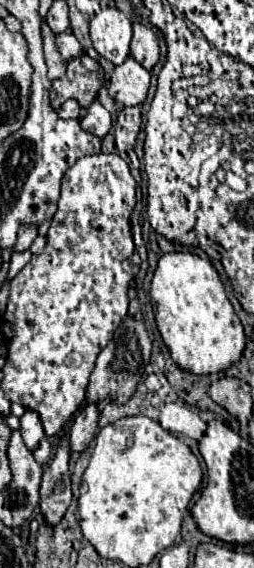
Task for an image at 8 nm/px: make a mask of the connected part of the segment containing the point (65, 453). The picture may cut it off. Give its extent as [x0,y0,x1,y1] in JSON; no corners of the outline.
[40,437,72,527]

